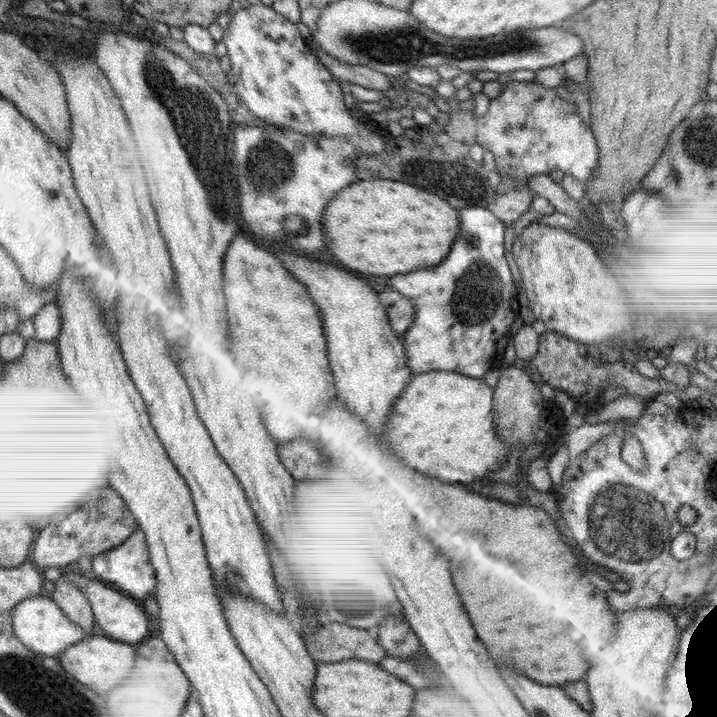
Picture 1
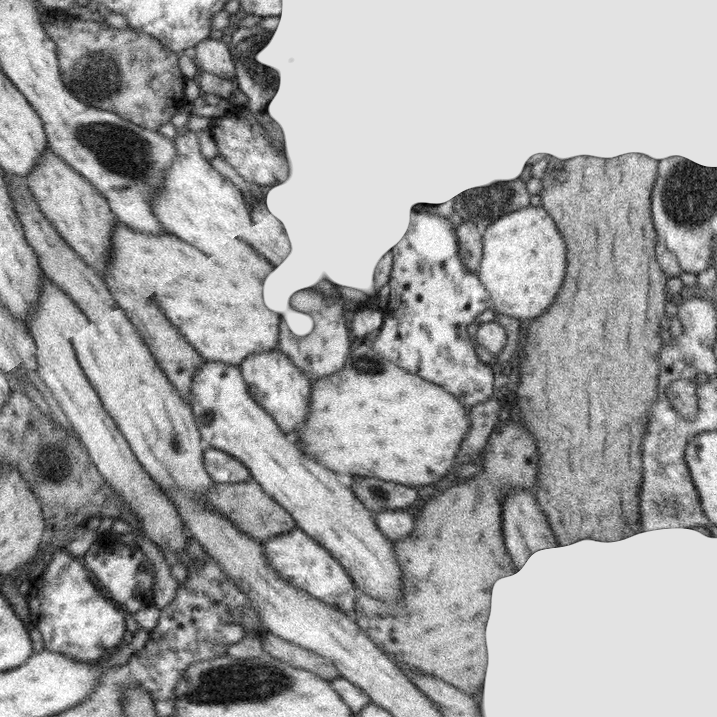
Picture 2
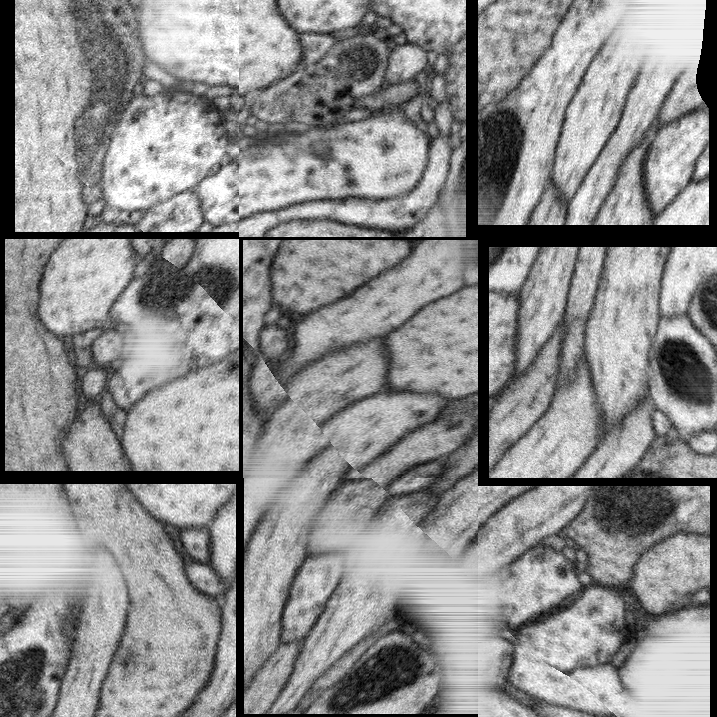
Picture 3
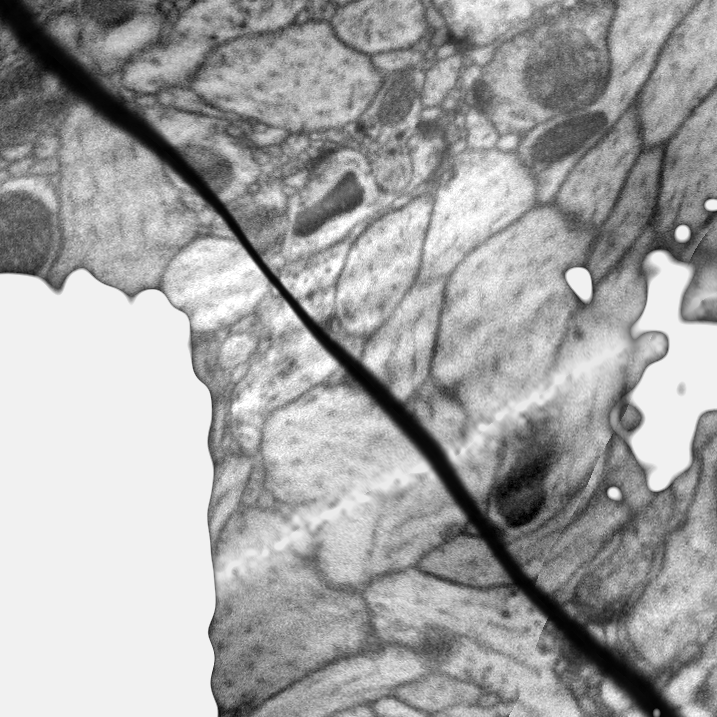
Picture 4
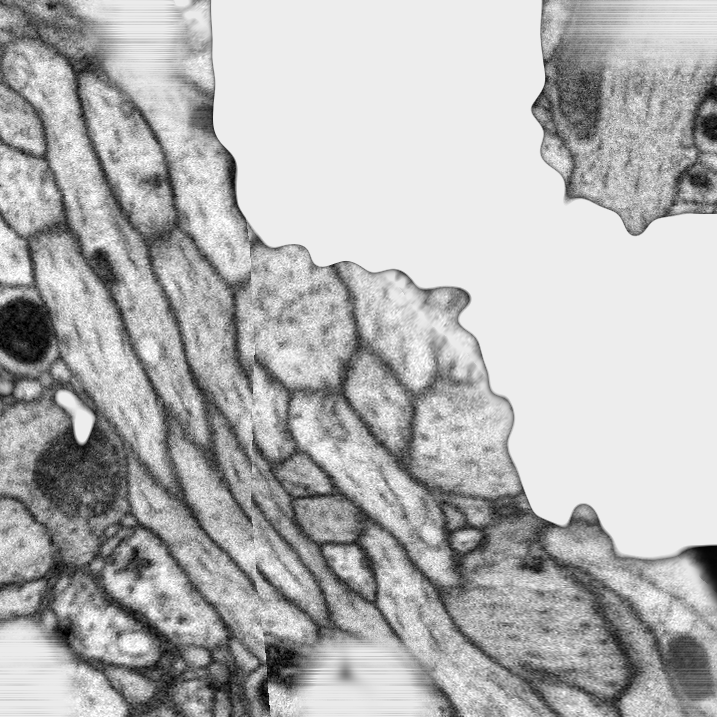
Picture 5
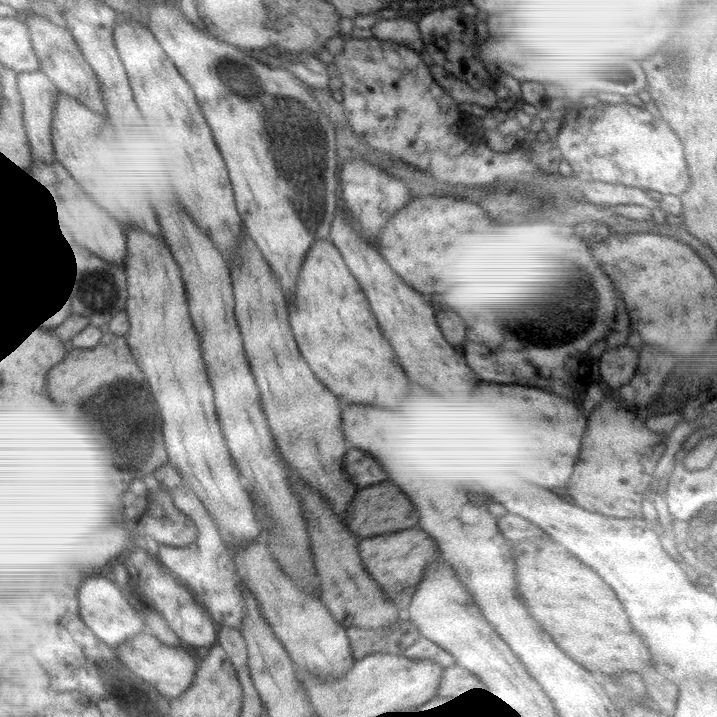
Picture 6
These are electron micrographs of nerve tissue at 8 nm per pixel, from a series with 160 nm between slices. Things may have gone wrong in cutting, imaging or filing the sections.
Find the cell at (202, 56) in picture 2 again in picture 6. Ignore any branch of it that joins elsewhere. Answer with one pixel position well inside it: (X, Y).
(403, 32)

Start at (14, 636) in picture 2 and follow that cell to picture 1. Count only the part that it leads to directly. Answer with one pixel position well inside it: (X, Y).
(36, 621)

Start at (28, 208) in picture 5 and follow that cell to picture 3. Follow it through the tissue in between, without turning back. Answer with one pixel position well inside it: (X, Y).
(668, 168)

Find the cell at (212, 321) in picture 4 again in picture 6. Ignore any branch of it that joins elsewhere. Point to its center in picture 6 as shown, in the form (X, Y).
(673, 294)

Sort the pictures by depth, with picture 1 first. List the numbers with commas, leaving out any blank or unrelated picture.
1, 6, 5, 3, 2, 4

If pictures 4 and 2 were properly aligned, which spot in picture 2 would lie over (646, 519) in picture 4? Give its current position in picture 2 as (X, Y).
(37, 430)

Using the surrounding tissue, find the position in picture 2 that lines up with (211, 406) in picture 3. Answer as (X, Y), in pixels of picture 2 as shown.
(382, 401)

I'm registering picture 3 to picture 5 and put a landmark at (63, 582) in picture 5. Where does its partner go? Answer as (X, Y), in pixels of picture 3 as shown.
(613, 604)

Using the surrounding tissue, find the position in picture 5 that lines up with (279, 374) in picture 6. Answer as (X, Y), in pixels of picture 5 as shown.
(237, 408)

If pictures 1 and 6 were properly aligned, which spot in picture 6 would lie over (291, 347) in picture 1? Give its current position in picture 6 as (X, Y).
(377, 365)

